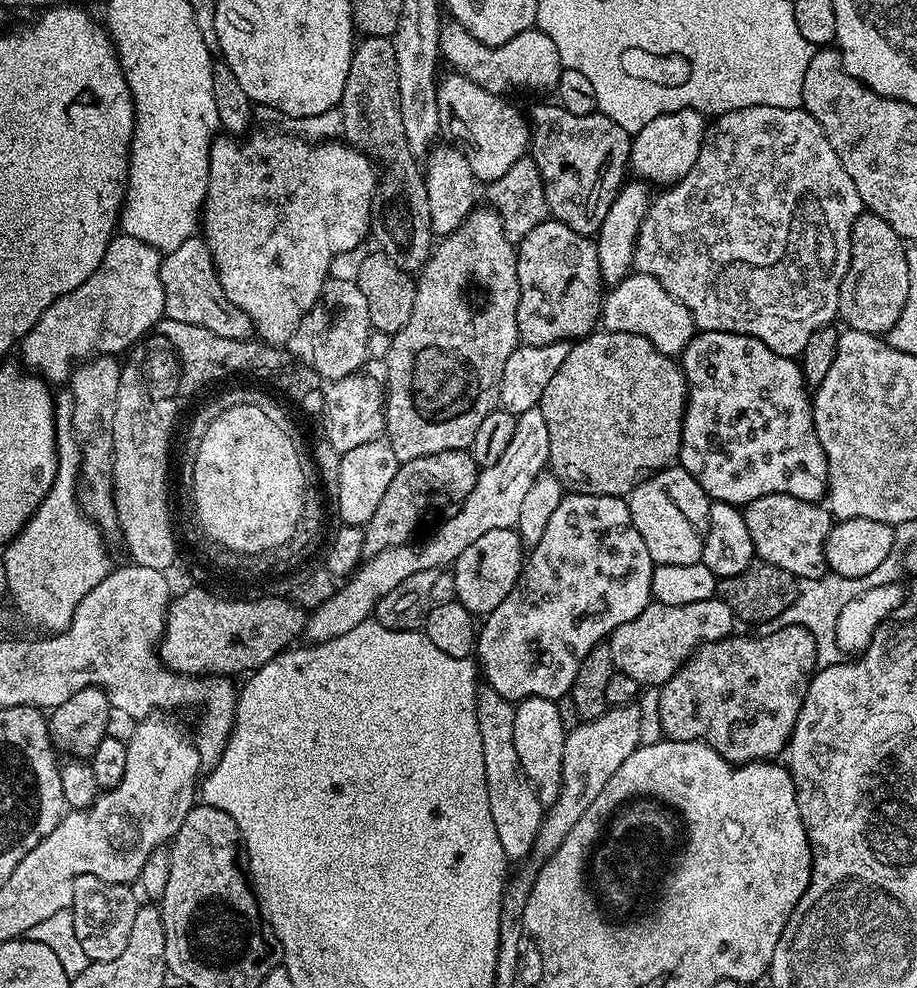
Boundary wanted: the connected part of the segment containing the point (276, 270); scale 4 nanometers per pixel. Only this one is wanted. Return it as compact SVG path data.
M249 131L243 138L220 134L212 141L202 238L208 243L228 301L252 319L263 343L284 346L295 334L300 319L317 307L337 253L357 251L364 235L369 235L378 168L347 142L313 142L296 134L256 131Z

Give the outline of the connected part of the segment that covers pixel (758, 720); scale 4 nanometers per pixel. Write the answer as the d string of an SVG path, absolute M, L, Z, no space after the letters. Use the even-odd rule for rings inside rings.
M801 624L788 625L785 628L776 629L775 632L764 635L739 636L739 634L733 634L709 644L702 644L666 683L659 685L658 692L660 692L660 697L656 700L656 716L660 719L661 730L664 731L661 733L669 740L699 740L702 744L709 744L718 755L726 758L734 765L771 761L773 758L779 757L776 756L779 752L783 753L787 749L792 739L792 731L798 722L798 716L808 693L808 683L812 681L817 668L818 659L815 638Z

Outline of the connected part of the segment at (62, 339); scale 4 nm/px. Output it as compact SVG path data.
M127 234L113 235L98 270L94 270L94 274L90 274L90 278L86 278L82 286L70 290L70 294L59 296L42 314L38 323L28 331L18 348L24 354L23 363L35 375L56 385L63 380L65 383L71 377L74 365L85 358L97 354L127 353L131 344L139 345L165 319L164 291L160 277L161 259L161 252L153 244Z

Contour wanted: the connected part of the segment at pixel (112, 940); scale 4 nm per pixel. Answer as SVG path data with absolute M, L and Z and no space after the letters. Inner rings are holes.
M82 874L73 882L70 911L74 918L74 934L78 934L78 942L82 942L82 950L86 950L89 961L118 958L126 947L130 930L134 927L134 914L138 914L141 906L141 901L136 900L137 893L130 889L127 883L104 881L93 874Z

